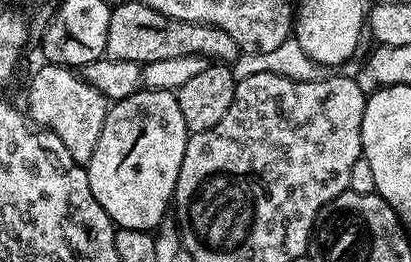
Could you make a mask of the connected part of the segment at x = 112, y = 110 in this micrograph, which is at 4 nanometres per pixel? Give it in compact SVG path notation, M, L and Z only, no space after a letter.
M146 88L109 105L100 142L84 166L88 186L118 228L150 232L167 219L188 133L173 91Z

